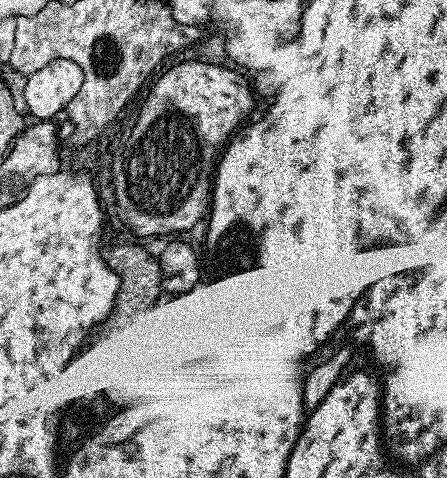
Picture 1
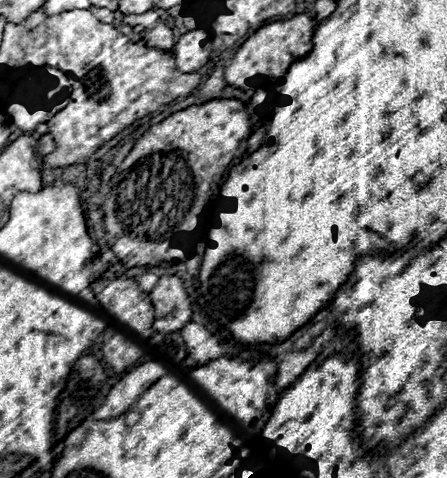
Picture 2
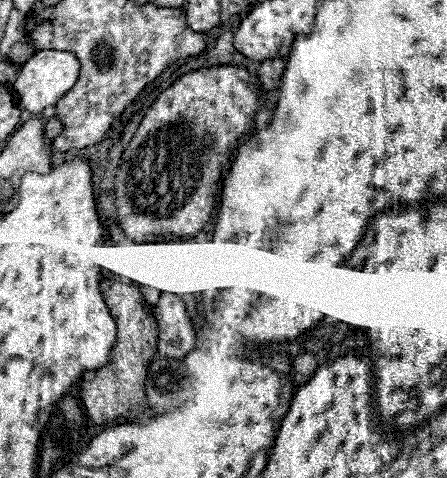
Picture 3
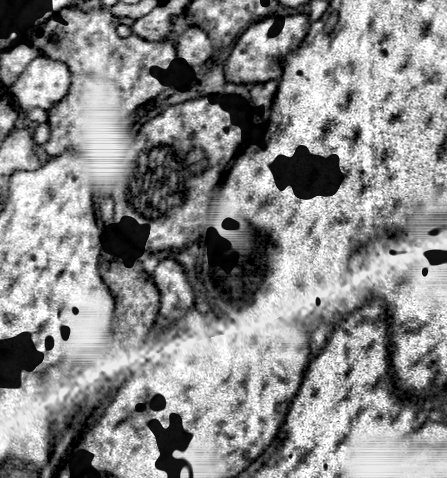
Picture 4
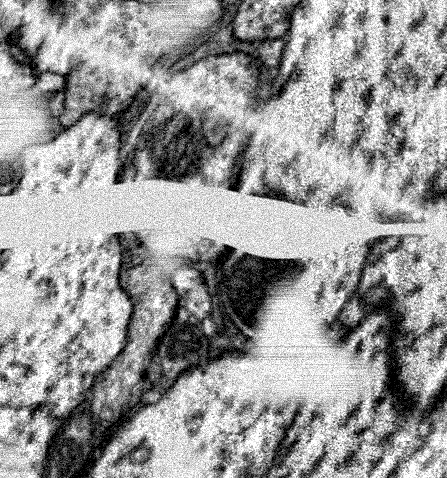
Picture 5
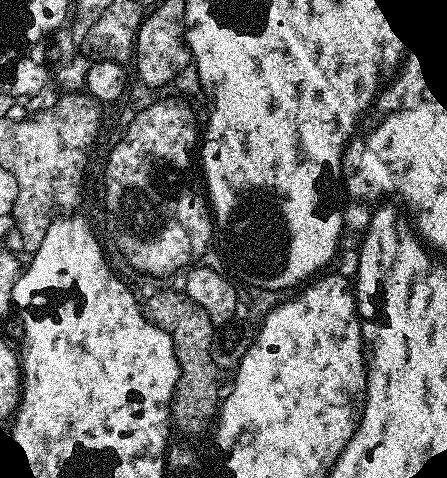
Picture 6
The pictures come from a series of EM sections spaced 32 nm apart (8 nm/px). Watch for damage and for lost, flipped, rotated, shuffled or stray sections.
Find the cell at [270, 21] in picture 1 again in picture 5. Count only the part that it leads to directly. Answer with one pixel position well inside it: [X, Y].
[265, 14]

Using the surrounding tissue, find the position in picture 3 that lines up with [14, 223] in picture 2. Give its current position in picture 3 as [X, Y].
[25, 207]

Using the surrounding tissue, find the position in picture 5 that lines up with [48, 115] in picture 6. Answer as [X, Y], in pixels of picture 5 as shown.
[136, 8]

